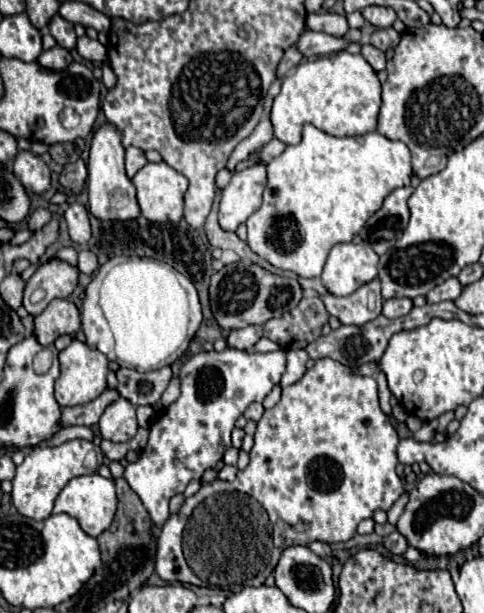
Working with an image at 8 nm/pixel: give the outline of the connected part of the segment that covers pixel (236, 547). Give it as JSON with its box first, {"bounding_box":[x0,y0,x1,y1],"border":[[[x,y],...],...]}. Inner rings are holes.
{"bounding_box":[155,358,405,592],"border":[[[321,358],[321,360],[317,360],[315,366],[303,374],[301,380],[297,380],[295,384],[283,388],[281,400],[279,400],[271,410],[265,410],[263,418],[257,422],[255,444],[253,444],[253,448],[251,448],[251,462],[249,462],[249,466],[247,466],[245,470],[239,470],[237,478],[235,478],[231,484],[229,484],[229,482],[221,482],[221,480],[213,480],[213,482],[209,482],[209,484],[203,484],[201,490],[199,490],[195,496],[191,496],[191,498],[185,500],[185,504],[181,506],[181,510],[179,510],[177,514],[169,516],[169,520],[165,522],[163,532],[161,532],[159,538],[157,538],[155,572],[157,572],[159,578],[165,580],[165,582],[187,582],[187,584],[195,584],[195,586],[209,586],[207,582],[199,580],[199,578],[195,576],[195,572],[187,566],[187,562],[185,562],[185,558],[183,558],[181,536],[183,536],[183,528],[185,528],[185,524],[187,524],[191,512],[193,512],[205,498],[215,496],[215,494],[217,494],[217,506],[221,506],[221,508],[219,508],[219,516],[225,516],[225,510],[227,510],[229,522],[231,522],[231,518],[233,518],[233,534],[227,534],[227,538],[221,538],[223,572],[221,572],[221,582],[219,582],[219,586],[221,586],[223,590],[241,592],[241,590],[247,588],[247,586],[261,586],[261,584],[265,582],[265,578],[273,572],[273,568],[277,566],[277,560],[279,560],[281,552],[283,552],[285,548],[289,548],[289,546],[295,546],[295,544],[307,546],[307,544],[311,544],[313,540],[321,540],[321,542],[327,542],[327,544],[331,544],[331,542],[347,542],[347,540],[355,534],[357,524],[359,524],[361,520],[371,518],[371,516],[373,516],[373,510],[377,510],[377,508],[389,510],[389,508],[393,506],[393,502],[405,492],[401,478],[395,474],[395,466],[397,466],[397,454],[395,454],[395,448],[397,448],[397,442],[399,442],[399,438],[397,438],[397,432],[395,432],[393,424],[389,422],[389,418],[387,418],[387,416],[381,412],[381,408],[379,408],[379,400],[377,400],[377,382],[375,382],[373,378],[353,376],[353,374],[351,374],[351,368],[339,364],[339,362],[331,360],[331,358]]]}

